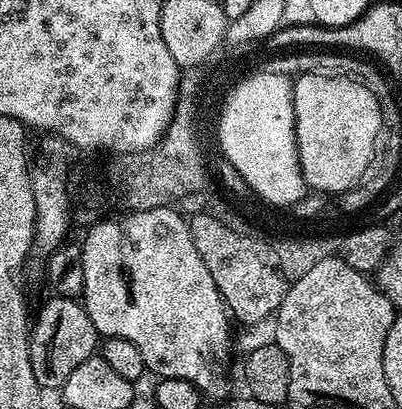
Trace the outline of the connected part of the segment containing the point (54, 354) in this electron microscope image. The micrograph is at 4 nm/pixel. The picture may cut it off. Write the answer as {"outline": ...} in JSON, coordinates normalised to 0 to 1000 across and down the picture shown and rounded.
{"outline":[[[137,724],[122,726],[122,738],[112,743],[109,751],[102,753],[100,760],[87,760],[85,785],[75,797],[75,814],[70,819],[70,839],[75,841],[75,890],[85,900],[85,919],[95,927],[95,939],[112,956],[127,958],[127,954],[147,956],[162,939],[164,929],[174,929],[174,917],[184,912],[184,900],[194,900],[194,890],[204,890],[204,880],[214,880],[216,875],[231,873],[241,863],[244,856],[244,819],[239,804],[234,802],[234,792],[224,782],[224,773],[209,760],[206,746],[192,731],[184,729],[142,729]]]}

